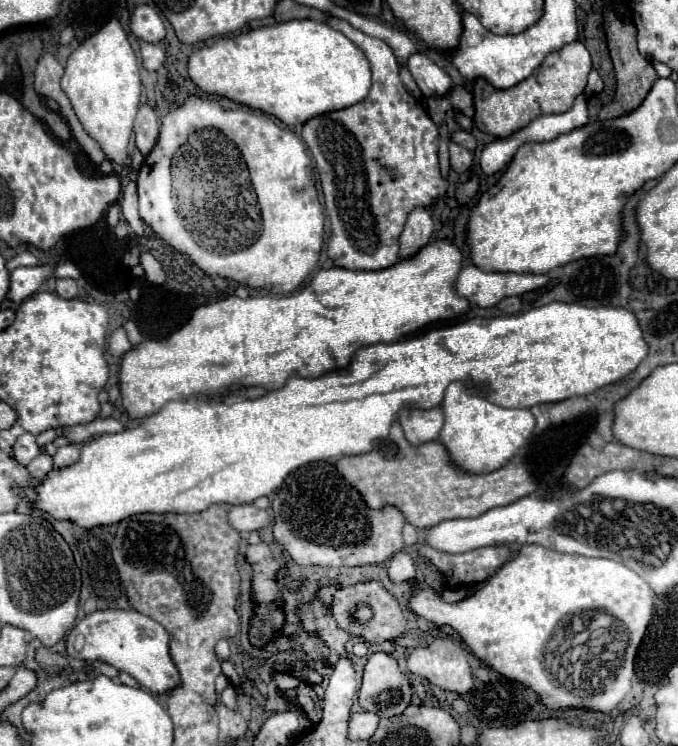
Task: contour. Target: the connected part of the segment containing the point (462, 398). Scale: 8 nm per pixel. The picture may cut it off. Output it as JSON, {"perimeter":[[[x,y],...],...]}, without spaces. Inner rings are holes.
{"perimeter":[[[462,381],[450,383],[442,403],[444,411],[444,427],[440,431],[442,443],[448,447],[448,453],[464,471],[488,473],[506,465],[514,453],[526,445],[532,429],[536,427],[536,419],[530,409],[504,409],[492,401],[488,401],[480,387],[468,385]]]}

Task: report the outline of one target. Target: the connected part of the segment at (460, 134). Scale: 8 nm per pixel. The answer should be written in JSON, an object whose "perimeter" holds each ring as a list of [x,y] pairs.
{"perimeter":[[[458,129],[456,133],[452,133],[450,139],[452,139],[454,143],[458,143],[458,145],[470,149],[470,151],[474,151],[474,147],[476,147],[476,139],[474,139],[468,131],[464,131],[464,129]]]}

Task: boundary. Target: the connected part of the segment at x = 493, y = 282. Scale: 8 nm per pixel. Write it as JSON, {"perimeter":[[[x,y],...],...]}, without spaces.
{"perimeter":[[[470,263],[460,271],[456,291],[478,307],[494,307],[504,297],[524,295],[544,287],[548,281],[548,275],[536,273],[486,273]]]}

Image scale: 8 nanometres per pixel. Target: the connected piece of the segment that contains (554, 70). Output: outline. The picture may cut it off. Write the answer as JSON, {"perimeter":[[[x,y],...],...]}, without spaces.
{"perimeter":[[[574,41],[564,47],[564,59],[562,59],[560,51],[550,53],[544,59],[544,63],[528,79],[520,81],[512,89],[502,91],[502,89],[492,87],[484,79],[476,79],[474,89],[472,89],[474,107],[476,107],[476,115],[474,115],[476,127],[482,133],[506,139],[506,137],[514,135],[516,131],[520,131],[522,127],[526,127],[528,123],[532,123],[540,115],[566,113],[572,107],[574,99],[584,91],[590,67],[592,67],[590,53],[586,51],[586,47],[580,41]]]}

